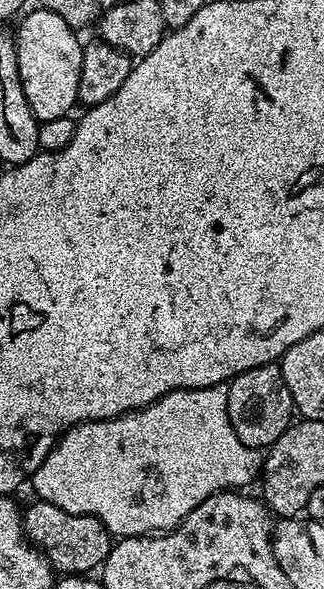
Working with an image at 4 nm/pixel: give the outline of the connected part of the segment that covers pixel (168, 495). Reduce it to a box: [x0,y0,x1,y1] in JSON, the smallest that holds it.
[29,385,260,539]

